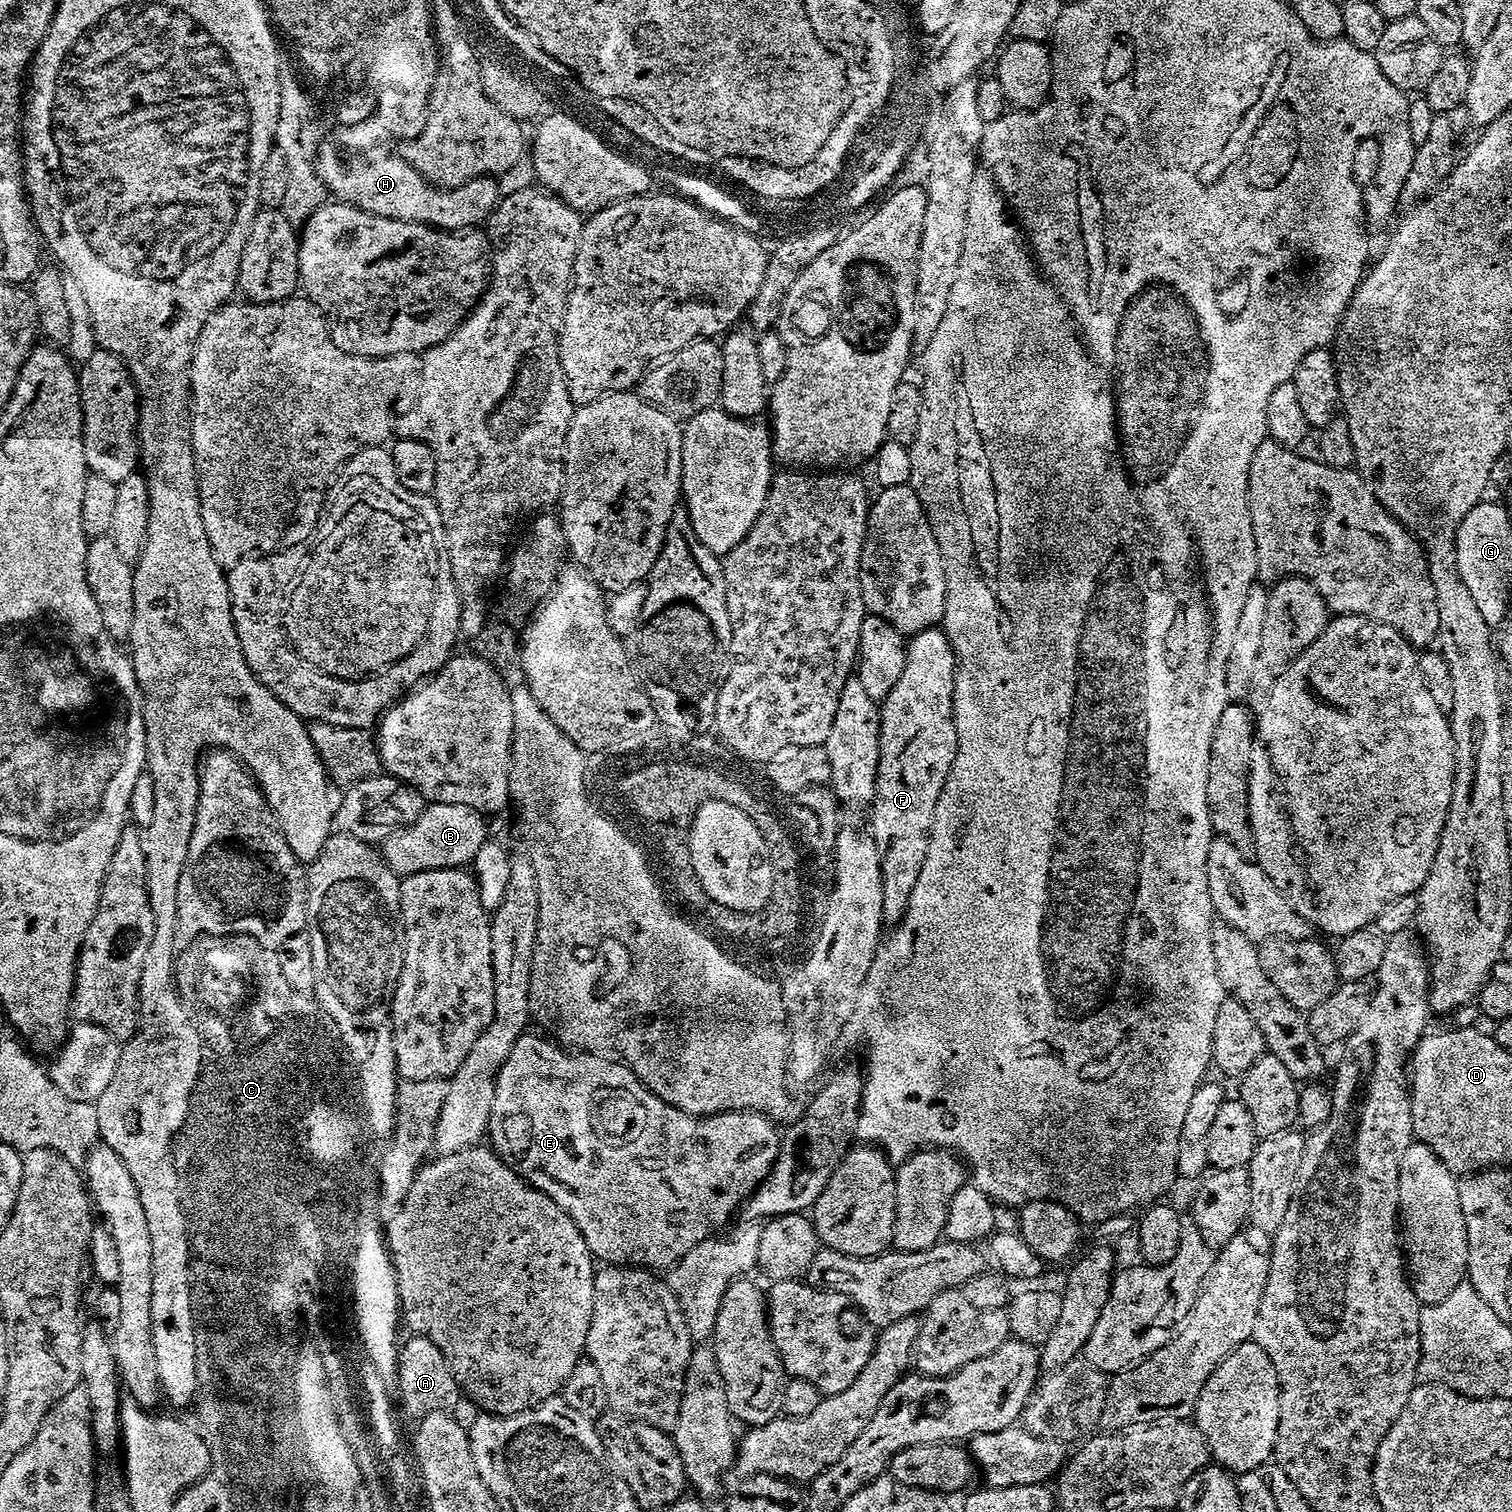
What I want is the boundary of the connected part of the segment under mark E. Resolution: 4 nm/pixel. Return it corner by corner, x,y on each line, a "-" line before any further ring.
525,1034
516,1043
506,1066
500,1072
496,1104
492,1107
490,1144
496,1155
509,1165
524,1164
522,1172
525,1177
549,1176
549,1180
542,1184
543,1191
580,1227
586,1246
601,1265
645,1270
675,1268
682,1258
686,1258
686,1254
694,1250
694,1246
705,1243
711,1237
708,1236
711,1232
726,1227
731,1222
732,1215
754,1196
761,1183
771,1176
776,1159
780,1156
782,1136
779,1131
776,1133
777,1125
762,1113
722,1112
719,1116
691,1116
674,1106
664,1104
662,1098
654,1095
627,1064
615,1062
600,1054
577,1054
575,1051
565,1050
551,1039
543,1040
540,1036
532,1035

